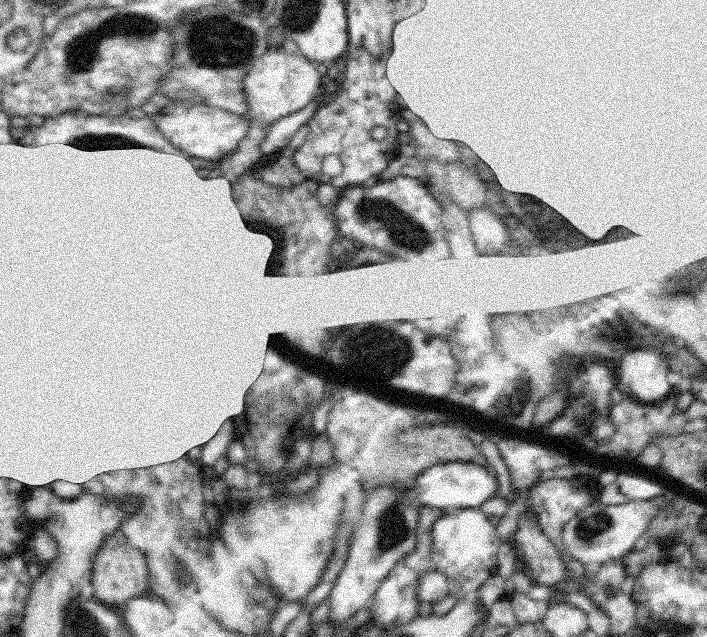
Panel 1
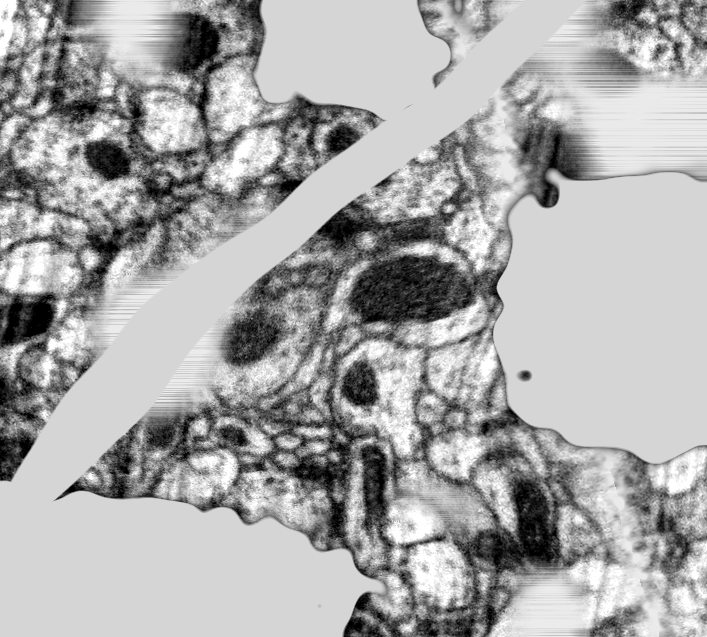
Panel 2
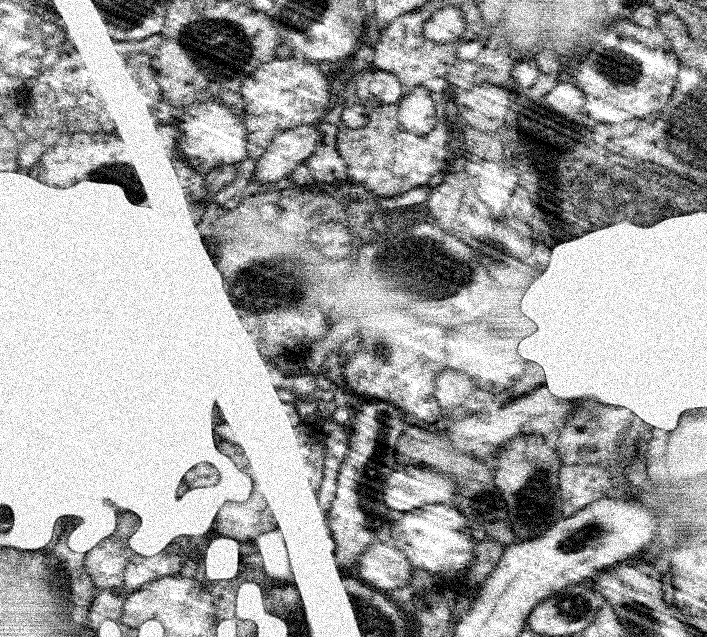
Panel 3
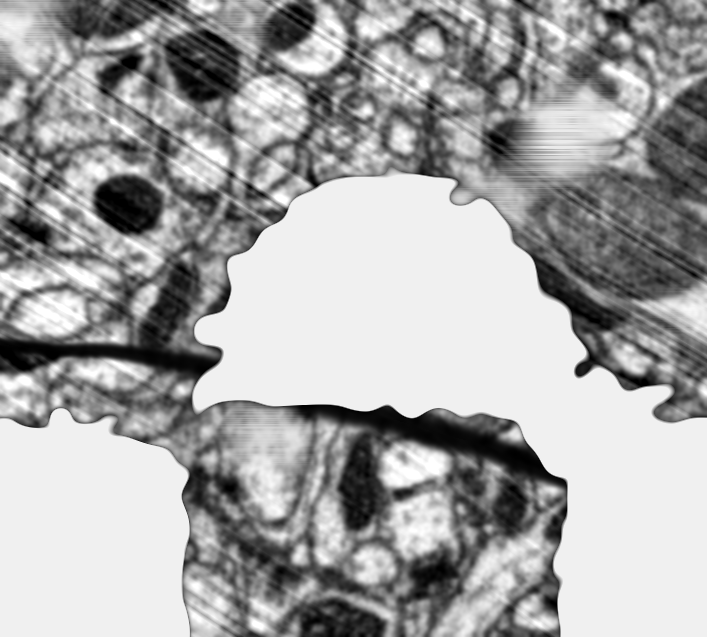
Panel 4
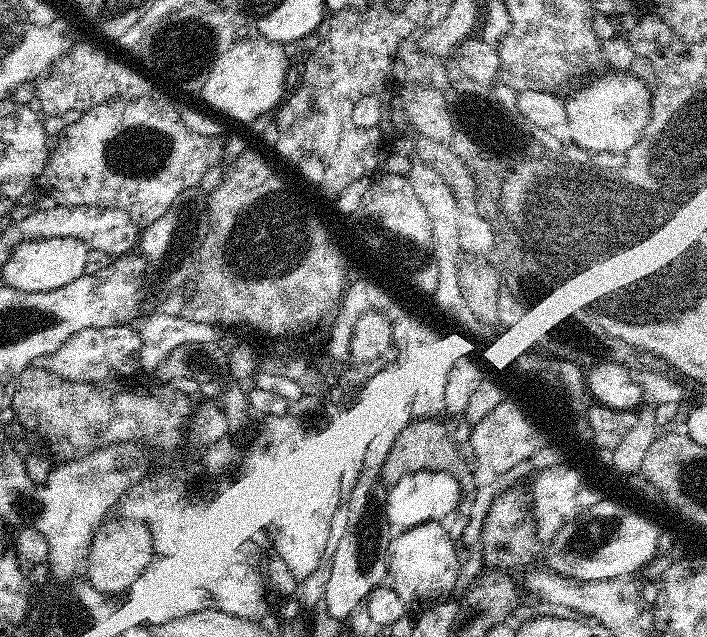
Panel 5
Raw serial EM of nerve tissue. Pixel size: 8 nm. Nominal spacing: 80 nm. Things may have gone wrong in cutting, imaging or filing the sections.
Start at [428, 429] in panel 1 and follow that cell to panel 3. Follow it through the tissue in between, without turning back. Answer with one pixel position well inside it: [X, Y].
[425, 447]

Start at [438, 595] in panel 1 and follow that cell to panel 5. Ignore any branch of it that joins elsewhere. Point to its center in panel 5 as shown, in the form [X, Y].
[382, 605]

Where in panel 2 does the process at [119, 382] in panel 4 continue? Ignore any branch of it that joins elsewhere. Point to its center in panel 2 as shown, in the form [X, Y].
[74, 339]

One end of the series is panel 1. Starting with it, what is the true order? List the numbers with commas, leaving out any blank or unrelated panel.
1, 5, 4, 3, 2

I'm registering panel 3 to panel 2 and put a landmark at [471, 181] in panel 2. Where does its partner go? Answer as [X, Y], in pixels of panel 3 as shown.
[460, 149]

